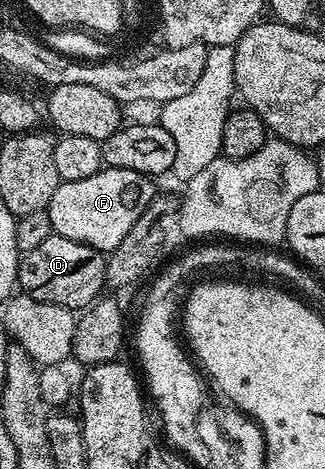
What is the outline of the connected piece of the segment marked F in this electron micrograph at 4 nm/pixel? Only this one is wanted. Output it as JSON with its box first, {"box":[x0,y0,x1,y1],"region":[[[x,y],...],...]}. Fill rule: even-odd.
{"box":[47,167,157,254],"region":[[[103,167],[98,174],[78,182],[61,182],[47,206],[47,214],[55,235],[65,236],[95,248],[97,252],[111,254],[130,234],[146,209],[157,199],[153,177],[134,170]]]}

